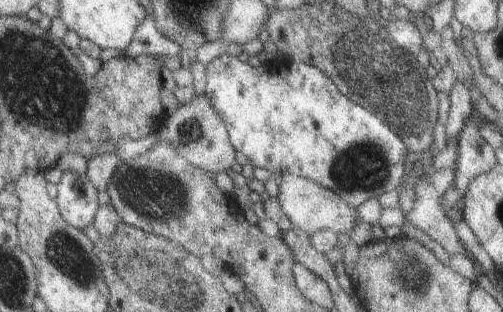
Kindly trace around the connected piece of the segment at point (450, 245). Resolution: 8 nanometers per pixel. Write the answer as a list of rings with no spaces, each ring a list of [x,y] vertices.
[[[453,166],[445,167],[428,175],[422,174],[415,182],[410,183],[415,199],[411,209],[404,215],[405,221],[419,229],[419,231],[423,231],[429,239],[449,254],[465,253],[468,249],[455,234],[452,223],[445,217],[444,208],[440,203],[441,195],[445,189],[452,186],[454,175]]]

